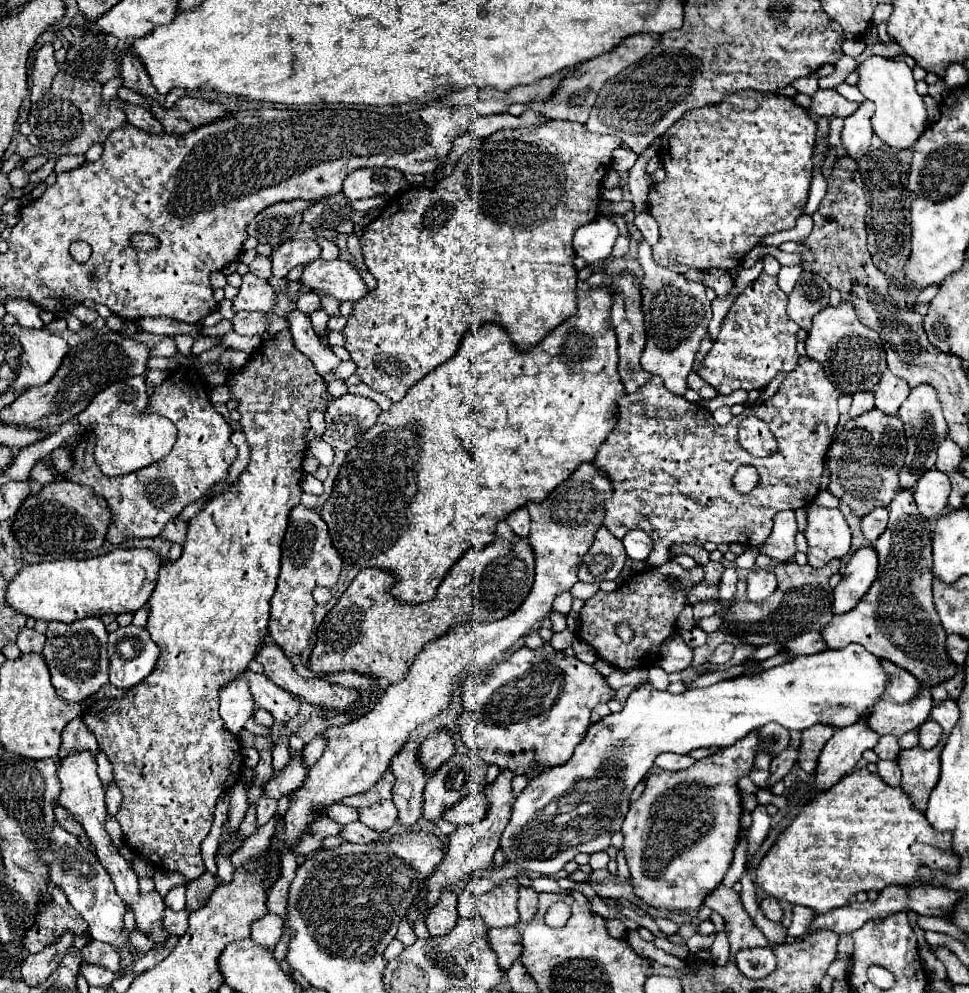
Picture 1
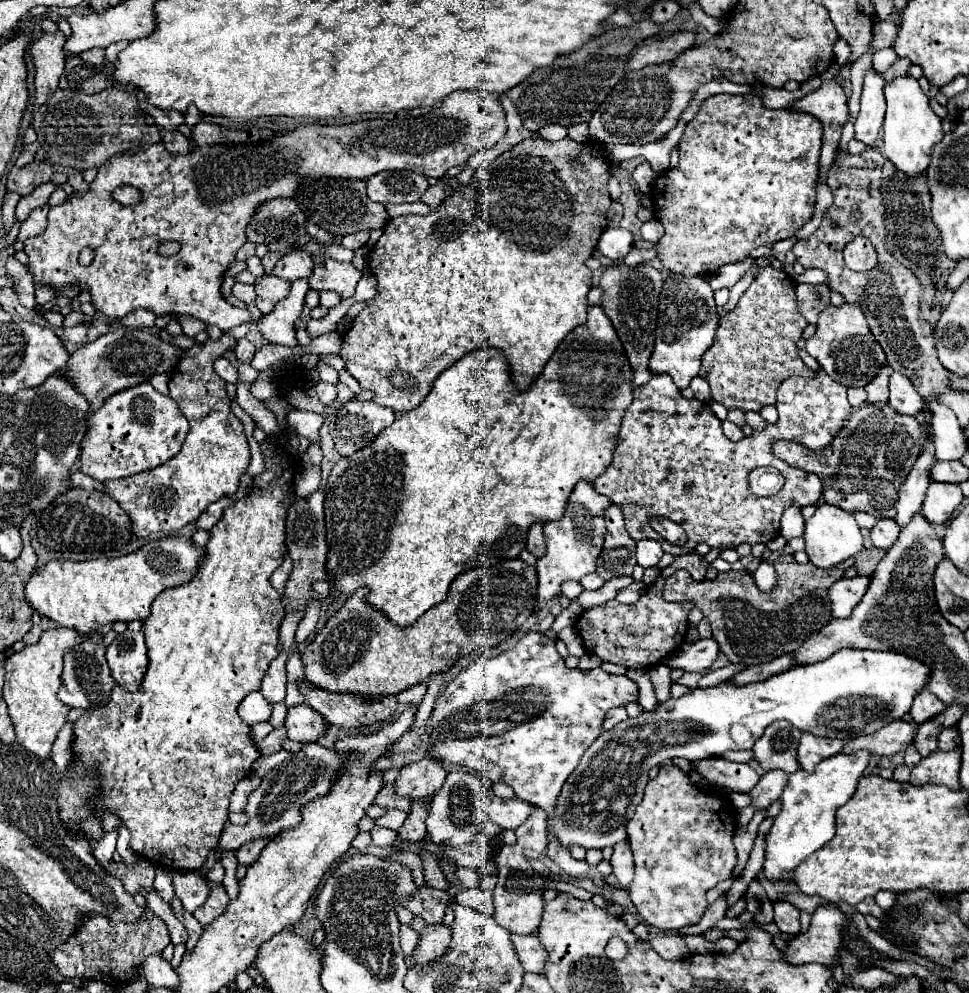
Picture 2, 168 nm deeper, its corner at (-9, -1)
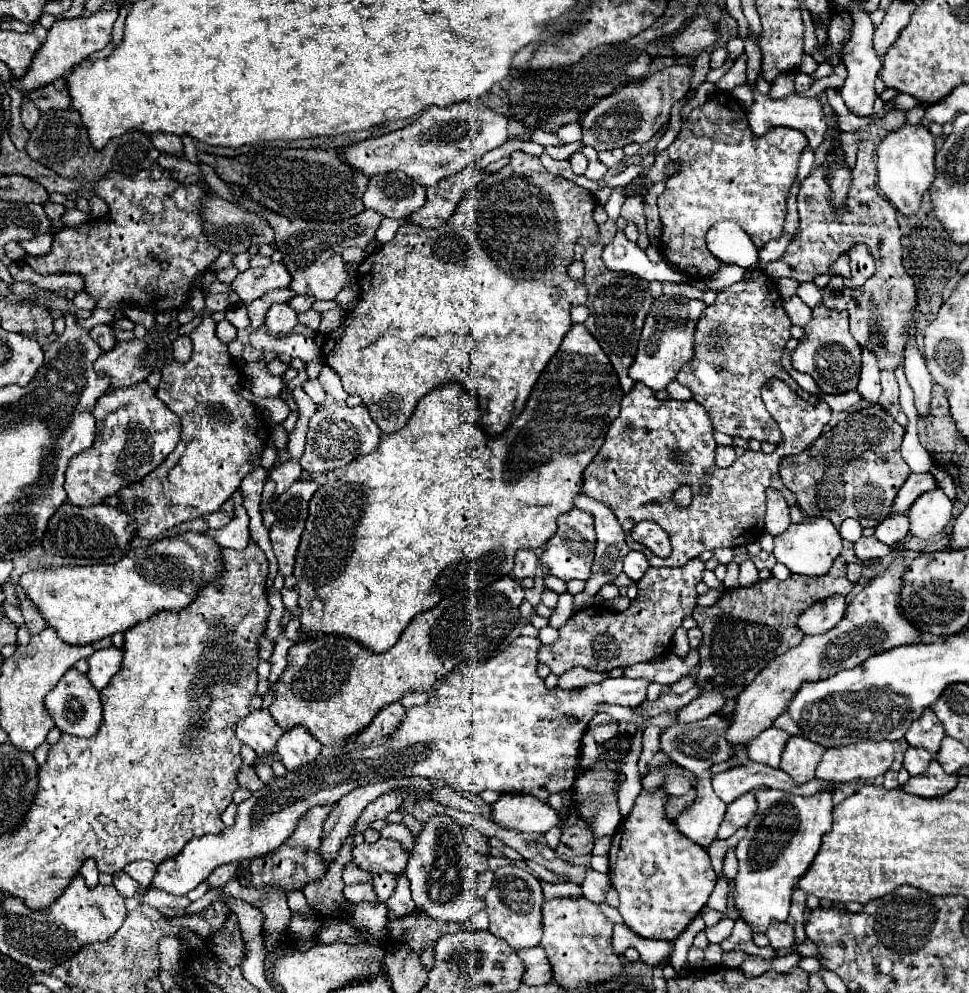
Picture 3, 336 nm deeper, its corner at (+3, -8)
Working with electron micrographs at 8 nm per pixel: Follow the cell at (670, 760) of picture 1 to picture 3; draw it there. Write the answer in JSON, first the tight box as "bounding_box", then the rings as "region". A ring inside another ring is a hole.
{"bounding_box":[712,762,830,804],"region":[[[748,762],[746,766],[736,766],[722,774],[712,776],[712,788],[714,788],[716,796],[726,804],[730,804],[732,800],[736,800],[738,796],[742,796],[750,790],[756,790],[762,784],[768,788],[774,788],[774,790],[784,790],[784,792],[792,792],[792,794],[800,794],[800,796],[810,796],[810,794],[830,788],[828,784],[824,784],[818,778],[814,778],[812,782],[806,782],[806,784],[796,784],[786,772],[764,766],[764,764],[756,764],[756,762]]]}

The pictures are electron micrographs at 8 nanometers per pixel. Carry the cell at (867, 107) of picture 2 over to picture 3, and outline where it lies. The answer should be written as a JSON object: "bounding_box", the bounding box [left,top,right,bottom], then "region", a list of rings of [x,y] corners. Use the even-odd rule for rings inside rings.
{"bounding_box":[842,6,882,116],"region":[[[854,6],[850,8],[852,14],[852,28],[850,28],[850,38],[844,44],[842,50],[842,58],[846,62],[848,68],[848,78],[842,86],[842,100],[846,102],[848,110],[856,116],[870,116],[874,112],[874,100],[876,100],[876,92],[874,92],[874,82],[878,78],[878,72],[882,68],[882,60],[878,58],[878,54],[872,48],[872,34],[874,34],[874,24],[870,22],[870,14],[864,12],[862,8]]]}

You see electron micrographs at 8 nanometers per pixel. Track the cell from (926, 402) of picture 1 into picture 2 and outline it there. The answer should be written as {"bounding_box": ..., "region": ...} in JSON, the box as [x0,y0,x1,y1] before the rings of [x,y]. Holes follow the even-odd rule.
{"bounding_box":[896,431,936,527],"region":[[[924,431],[924,451],[920,453],[920,457],[918,457],[912,473],[906,477],[906,481],[904,481],[902,489],[900,489],[900,499],[896,503],[896,509],[898,509],[896,523],[900,527],[908,525],[908,521],[912,519],[912,515],[920,513],[924,495],[928,491],[928,485],[930,485],[928,469],[932,467],[934,461],[936,461],[936,457],[934,457],[934,445],[926,437],[926,431]]]}

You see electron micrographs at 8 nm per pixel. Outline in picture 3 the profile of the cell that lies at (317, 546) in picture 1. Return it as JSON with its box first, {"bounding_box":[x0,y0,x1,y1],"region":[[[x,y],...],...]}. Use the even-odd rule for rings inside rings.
{"bounding_box":[270,480,316,578],"region":[[[298,480],[274,502],[274,514],[278,518],[270,528],[270,540],[278,560],[278,572],[284,578],[292,576],[300,536],[304,532],[304,522],[308,518],[308,502],[316,490],[316,482]]]}

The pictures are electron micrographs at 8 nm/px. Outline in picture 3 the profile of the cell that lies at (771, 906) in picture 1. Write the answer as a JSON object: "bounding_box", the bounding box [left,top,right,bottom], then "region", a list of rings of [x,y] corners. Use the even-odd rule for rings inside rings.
{"bounding_box":[766,922,794,948],"region":[[[770,922],[766,936],[772,948],[790,948],[794,944],[794,928],[788,922]]]}

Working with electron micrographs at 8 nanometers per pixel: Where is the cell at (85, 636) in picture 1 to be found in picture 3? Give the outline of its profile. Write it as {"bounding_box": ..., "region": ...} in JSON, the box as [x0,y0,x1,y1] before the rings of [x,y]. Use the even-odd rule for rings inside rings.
{"bounding_box":[44,668,102,738],"region":[[[70,668],[60,678],[56,688],[48,692],[48,696],[44,698],[44,706],[46,706],[46,712],[52,716],[54,724],[62,732],[68,732],[68,734],[74,734],[74,736],[86,736],[88,738],[98,730],[98,726],[102,722],[100,692],[92,686],[90,678],[86,674],[82,674],[82,672],[78,672],[76,668]]]}

